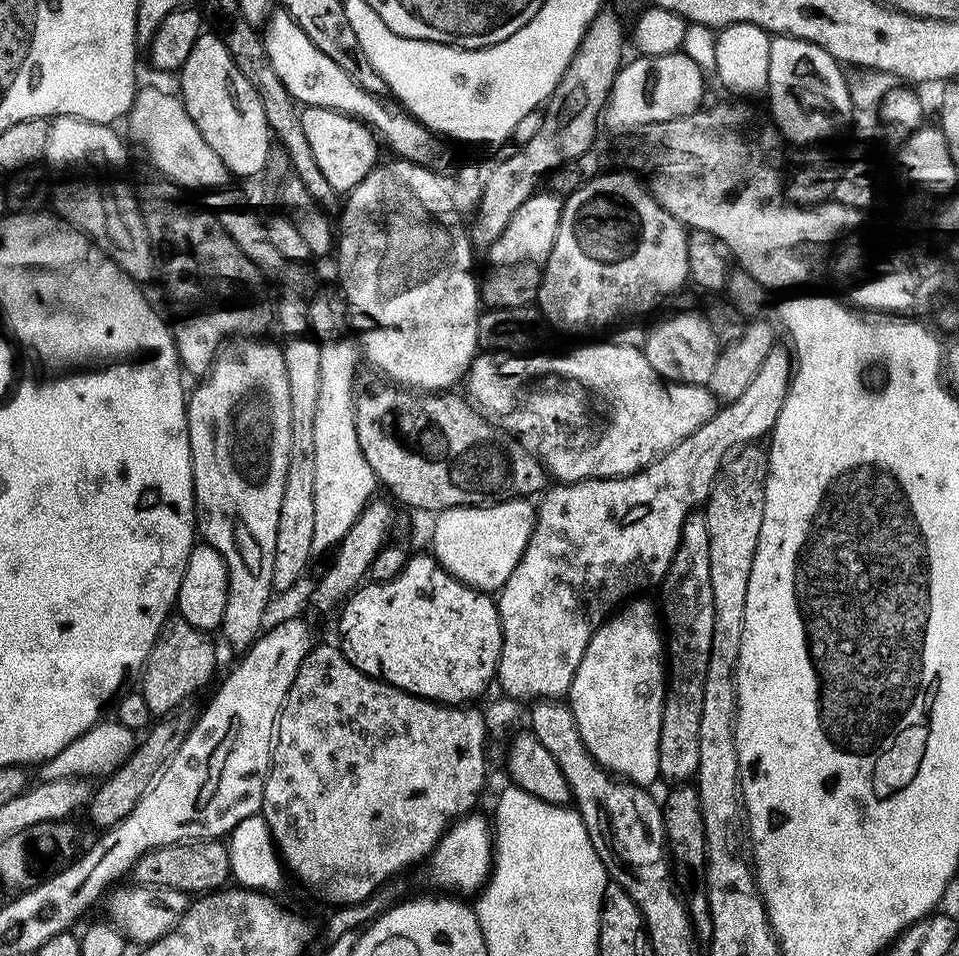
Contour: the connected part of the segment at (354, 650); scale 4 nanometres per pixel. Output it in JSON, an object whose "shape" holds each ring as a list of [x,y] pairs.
{"shape":[[[431,554],[409,555],[398,578],[390,578],[381,584],[365,583],[343,601],[339,612],[340,651],[353,666],[375,680],[384,680],[411,696],[421,696],[424,700],[435,700],[437,704],[449,706],[467,705],[491,684],[493,687],[502,650],[497,601],[489,593],[454,578]]]}

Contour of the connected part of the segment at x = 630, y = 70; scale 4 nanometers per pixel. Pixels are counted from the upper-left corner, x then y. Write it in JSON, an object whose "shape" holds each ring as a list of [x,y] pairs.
{"shape":[[[681,50],[657,56],[637,55],[636,60],[629,59],[616,75],[608,103],[602,109],[603,123],[609,124],[616,132],[628,132],[631,128],[642,130],[647,124],[670,122],[699,112],[705,103],[704,72],[696,65],[695,58],[686,53]]]}

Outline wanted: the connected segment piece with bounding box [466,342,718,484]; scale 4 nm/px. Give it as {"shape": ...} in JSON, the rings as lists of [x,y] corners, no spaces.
{"shape":[[[609,342],[609,344],[580,344],[577,348],[566,349],[565,352],[544,351],[540,350],[535,354],[501,354],[496,350],[481,351],[472,359],[472,364],[468,368],[466,378],[471,380],[472,384],[466,388],[466,396],[481,413],[489,412],[492,416],[511,416],[512,418],[517,415],[519,410],[516,392],[520,392],[520,389],[524,388],[524,384],[528,384],[528,376],[540,376],[540,372],[548,372],[548,376],[544,376],[544,380],[552,380],[552,376],[556,376],[556,380],[564,380],[564,384],[568,384],[568,388],[564,388],[564,396],[568,396],[568,404],[580,404],[580,416],[584,416],[584,420],[588,420],[588,424],[592,424],[592,428],[580,428],[580,432],[584,432],[584,436],[596,436],[596,440],[556,440],[556,444],[536,444],[536,448],[540,448],[538,459],[544,465],[547,475],[551,479],[553,476],[553,481],[561,484],[573,484],[579,480],[615,480],[617,476],[633,476],[634,473],[642,471],[648,465],[660,459],[665,452],[670,451],[674,446],[678,446],[678,442],[690,438],[690,434],[694,434],[694,430],[698,430],[698,426],[710,422],[710,418],[715,416],[718,411],[718,401],[707,386],[703,384],[681,384],[665,380],[664,377],[656,373],[654,366],[650,366],[650,362],[644,357],[643,351],[635,344],[617,344],[615,342]]]}

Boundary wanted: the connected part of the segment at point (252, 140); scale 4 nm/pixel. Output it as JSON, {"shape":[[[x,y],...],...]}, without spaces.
{"shape":[[[201,31],[198,42],[194,42],[190,55],[180,67],[178,79],[178,97],[185,106],[186,114],[231,175],[236,178],[259,177],[266,166],[270,150],[274,147],[274,137],[268,129],[258,90],[249,82],[246,74],[238,70],[230,50],[215,31]]]}

